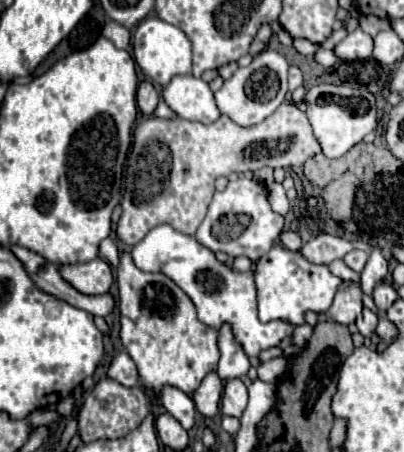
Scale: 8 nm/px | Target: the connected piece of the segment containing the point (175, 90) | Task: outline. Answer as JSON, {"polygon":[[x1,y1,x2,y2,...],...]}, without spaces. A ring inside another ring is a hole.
{"polygon":[[175,76,169,86,163,88,163,100,177,116,201,124,213,124,221,114,209,84,195,76]]}

